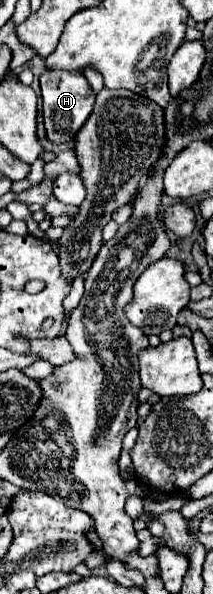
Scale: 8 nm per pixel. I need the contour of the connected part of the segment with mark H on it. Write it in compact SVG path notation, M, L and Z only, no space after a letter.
M47 69L39 77L41 81L41 97L43 97L43 117L45 117L45 129L47 137L55 143L69 143L75 139L81 125L87 121L87 117L93 111L95 93L91 85L87 83L83 73L77 71L59 71L59 69Z

